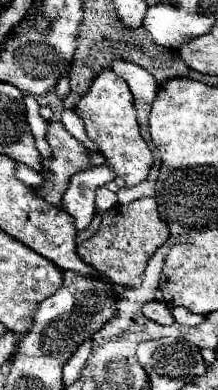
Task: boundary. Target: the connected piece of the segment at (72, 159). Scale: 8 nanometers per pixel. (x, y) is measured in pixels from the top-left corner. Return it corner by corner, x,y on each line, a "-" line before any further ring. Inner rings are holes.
60,121
50,123
46,139
54,151
54,157
42,159
42,163
44,163
42,175
44,175
46,183
38,191
52,205
60,207
60,199
62,199
62,193
66,191
70,177
82,169
92,167
92,163
88,161
88,157
82,157
84,155
82,145
66,131
64,123
60,123

